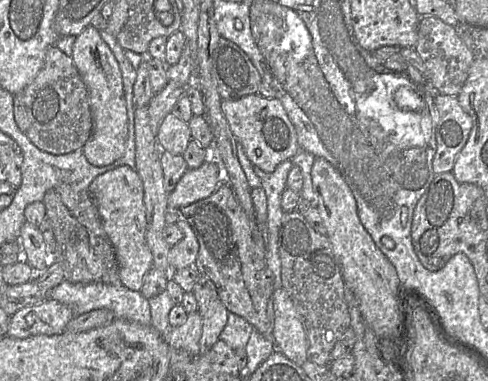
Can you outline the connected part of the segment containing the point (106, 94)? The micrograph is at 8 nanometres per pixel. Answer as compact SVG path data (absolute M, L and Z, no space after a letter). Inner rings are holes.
M92 25L76 37L71 57L87 87L93 120L92 133L82 147L82 152L90 164L108 166L124 155L128 138L129 121L118 62Z

